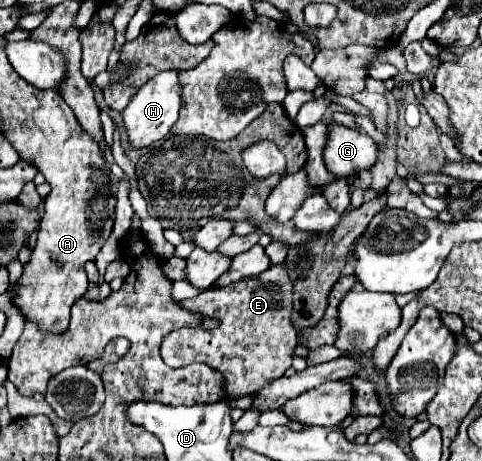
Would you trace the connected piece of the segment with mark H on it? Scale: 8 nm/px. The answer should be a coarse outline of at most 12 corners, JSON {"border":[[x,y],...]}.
{"border":[[163,70],[123,110],[135,148],[179,118],[181,70]]}

